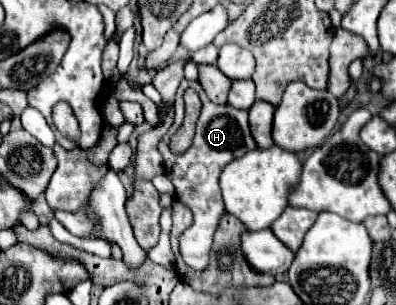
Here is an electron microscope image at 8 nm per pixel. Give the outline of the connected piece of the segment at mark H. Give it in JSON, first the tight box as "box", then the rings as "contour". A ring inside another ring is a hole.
{"box":[159,80,255,270],"contour":[[[197,80],[181,82],[181,86],[177,90],[177,100],[175,100],[175,118],[173,118],[171,128],[159,142],[159,152],[165,162],[165,176],[175,186],[177,200],[183,202],[193,212],[193,224],[179,236],[179,252],[183,256],[183,262],[187,266],[191,266],[193,270],[205,270],[215,228],[217,228],[221,216],[225,214],[225,206],[223,206],[221,190],[219,190],[219,174],[225,164],[229,164],[235,158],[241,158],[243,154],[247,154],[253,148],[255,148],[255,140],[251,138],[251,132],[249,132],[247,110],[237,110],[233,106],[219,106],[219,104],[211,102]],[[187,88],[197,90],[203,108],[201,108],[201,114],[199,114],[199,120],[195,126],[195,138],[193,138],[191,148],[185,154],[171,154],[169,138],[173,136],[173,132],[177,132],[177,128],[181,124],[181,94]]]}

